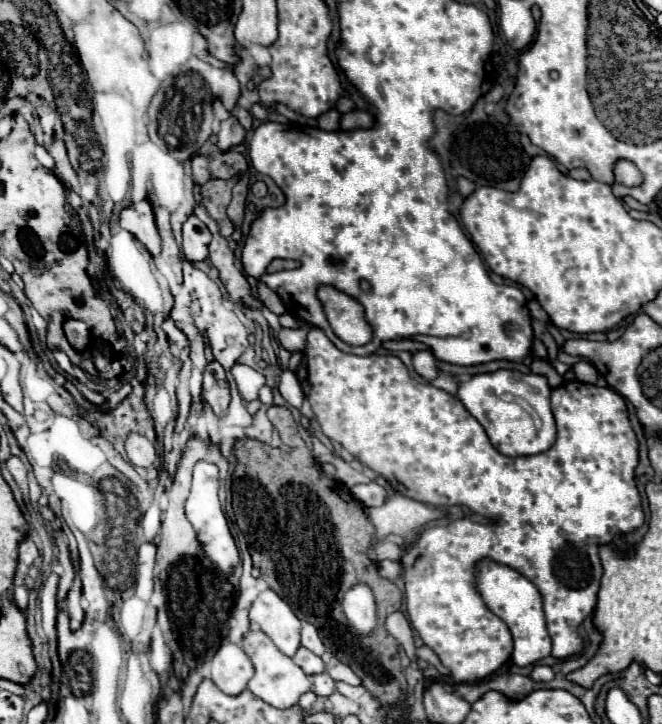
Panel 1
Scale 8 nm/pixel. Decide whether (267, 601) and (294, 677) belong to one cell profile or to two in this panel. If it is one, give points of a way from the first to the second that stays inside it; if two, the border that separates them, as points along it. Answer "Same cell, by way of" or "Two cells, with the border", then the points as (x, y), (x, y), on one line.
Two cells, with the border (251, 629), (263, 631), (283, 655), (293, 658)

